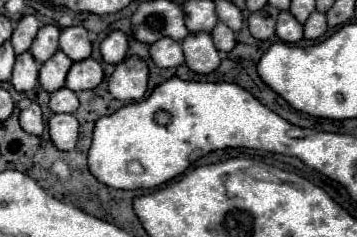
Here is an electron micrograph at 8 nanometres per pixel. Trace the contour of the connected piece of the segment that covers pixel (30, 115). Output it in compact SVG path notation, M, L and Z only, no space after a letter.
M33 102L27 110L21 112L19 116L19 122L21 122L21 128L29 134L35 134L35 136L41 136L43 132L43 116L41 116L41 106L37 102Z

